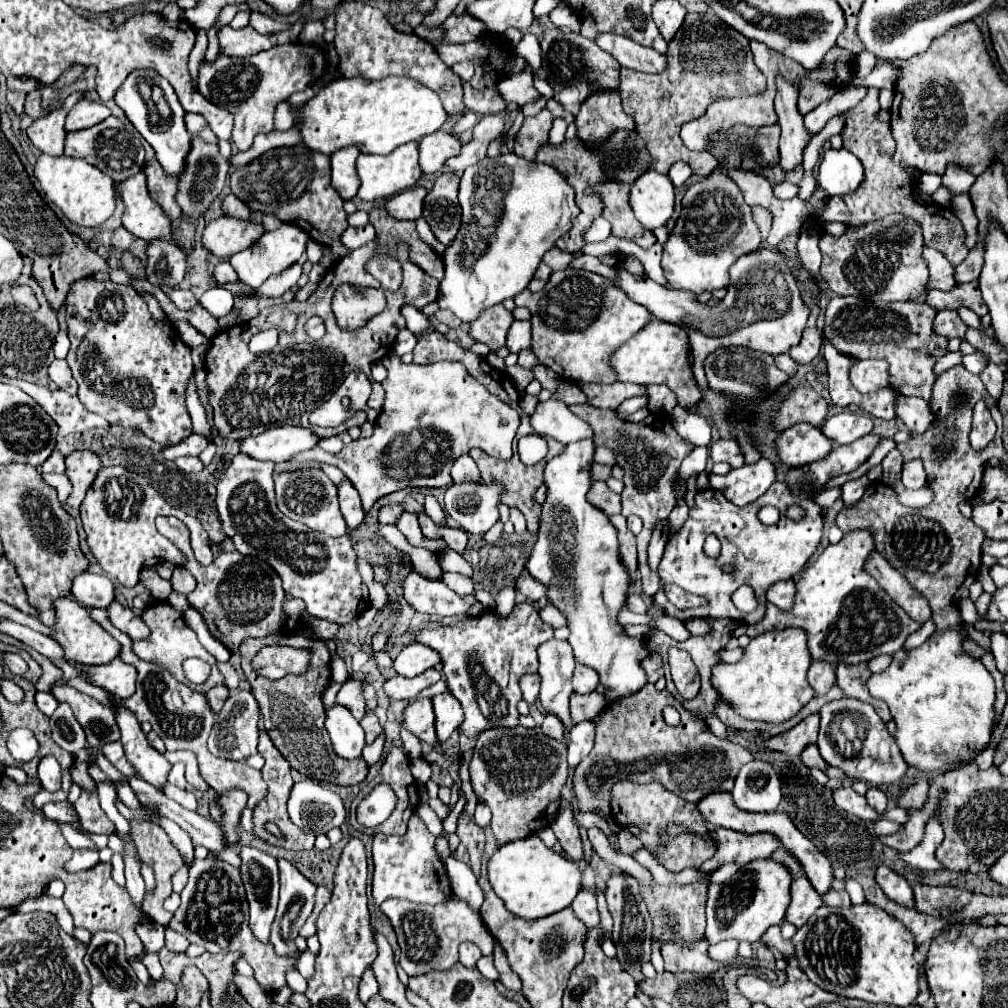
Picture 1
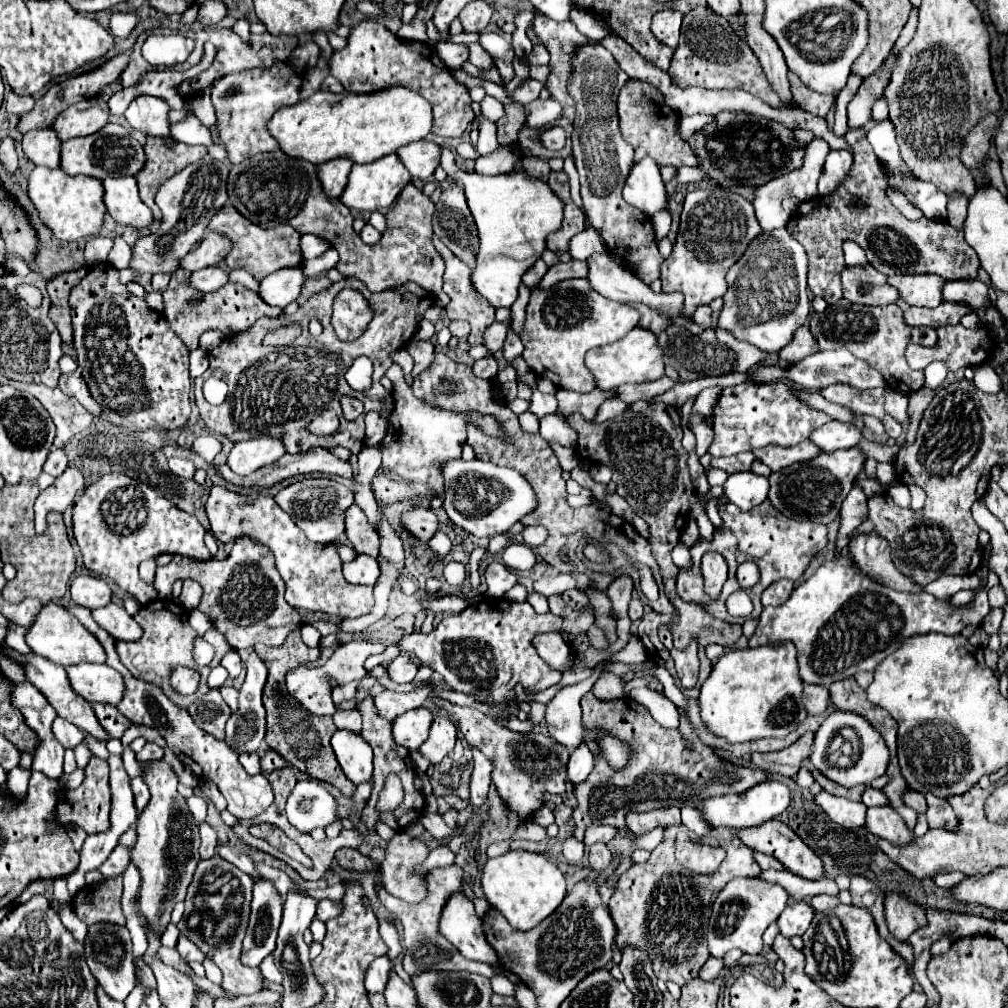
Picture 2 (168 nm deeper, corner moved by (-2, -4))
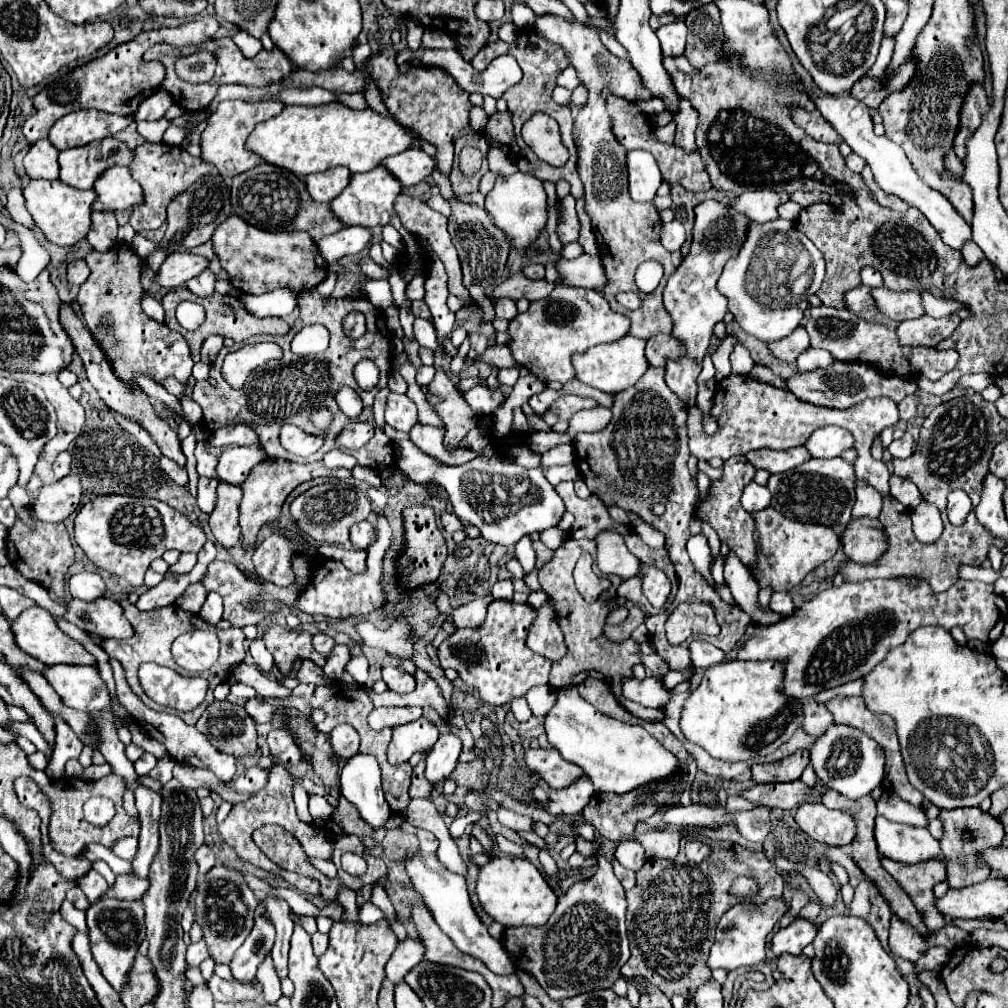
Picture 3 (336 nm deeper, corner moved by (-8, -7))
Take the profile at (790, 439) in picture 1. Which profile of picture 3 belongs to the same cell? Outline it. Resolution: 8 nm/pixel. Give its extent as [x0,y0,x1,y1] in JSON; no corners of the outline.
[746,446,812,474]

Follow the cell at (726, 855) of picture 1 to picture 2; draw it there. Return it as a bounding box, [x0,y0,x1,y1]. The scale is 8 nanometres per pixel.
[608,827,762,985]

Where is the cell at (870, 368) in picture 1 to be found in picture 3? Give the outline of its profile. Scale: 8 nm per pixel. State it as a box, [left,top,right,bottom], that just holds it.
[796,348,834,372]

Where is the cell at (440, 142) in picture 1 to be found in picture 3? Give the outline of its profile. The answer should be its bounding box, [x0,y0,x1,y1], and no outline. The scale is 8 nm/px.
[382,148,434,186]

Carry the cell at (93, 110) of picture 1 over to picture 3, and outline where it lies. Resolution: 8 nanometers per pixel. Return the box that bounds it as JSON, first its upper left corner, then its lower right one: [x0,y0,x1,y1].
[48,110,132,150]

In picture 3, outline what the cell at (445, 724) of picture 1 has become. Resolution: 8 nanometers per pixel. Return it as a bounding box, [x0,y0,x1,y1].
[426,732,460,784]

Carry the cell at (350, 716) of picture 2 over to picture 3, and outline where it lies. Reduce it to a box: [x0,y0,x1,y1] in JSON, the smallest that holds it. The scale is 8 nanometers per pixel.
[330,724,360,760]

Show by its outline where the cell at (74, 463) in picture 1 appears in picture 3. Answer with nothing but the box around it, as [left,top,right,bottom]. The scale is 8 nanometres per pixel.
[34,476,82,522]

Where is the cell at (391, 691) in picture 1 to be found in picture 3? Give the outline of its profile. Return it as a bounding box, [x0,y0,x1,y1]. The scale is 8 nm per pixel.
[368,706,422,730]

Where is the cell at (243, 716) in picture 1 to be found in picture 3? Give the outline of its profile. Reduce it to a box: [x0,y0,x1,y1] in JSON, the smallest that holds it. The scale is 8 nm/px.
[250,638,274,674]

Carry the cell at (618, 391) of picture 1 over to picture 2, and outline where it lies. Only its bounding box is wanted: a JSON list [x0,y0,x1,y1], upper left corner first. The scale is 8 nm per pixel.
[558,389,612,421]

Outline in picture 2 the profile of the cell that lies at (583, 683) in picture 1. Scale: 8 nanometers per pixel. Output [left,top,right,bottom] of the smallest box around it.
[592,673,626,699]

